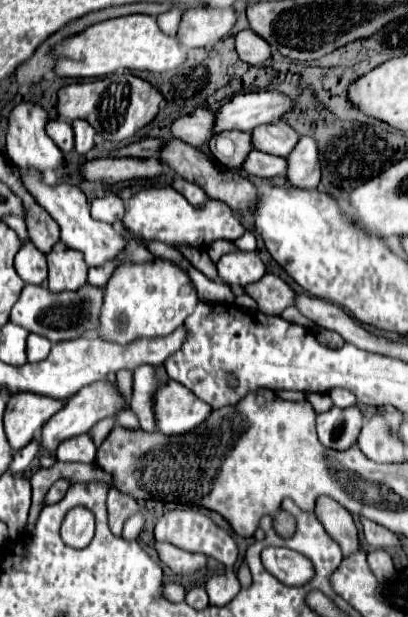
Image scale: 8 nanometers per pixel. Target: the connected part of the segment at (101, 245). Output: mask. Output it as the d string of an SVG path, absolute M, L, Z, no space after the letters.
M21 171L21 181L23 181L25 189L35 197L35 201L57 221L57 225L61 229L61 241L67 247L81 251L85 255L85 261L89 267L97 267L109 259L115 259L115 255L127 245L125 239L119 235L119 231L113 225L95 221L89 215L87 197L77 185L69 185L69 183L47 185L47 183L43 183L43 175L39 171Z

